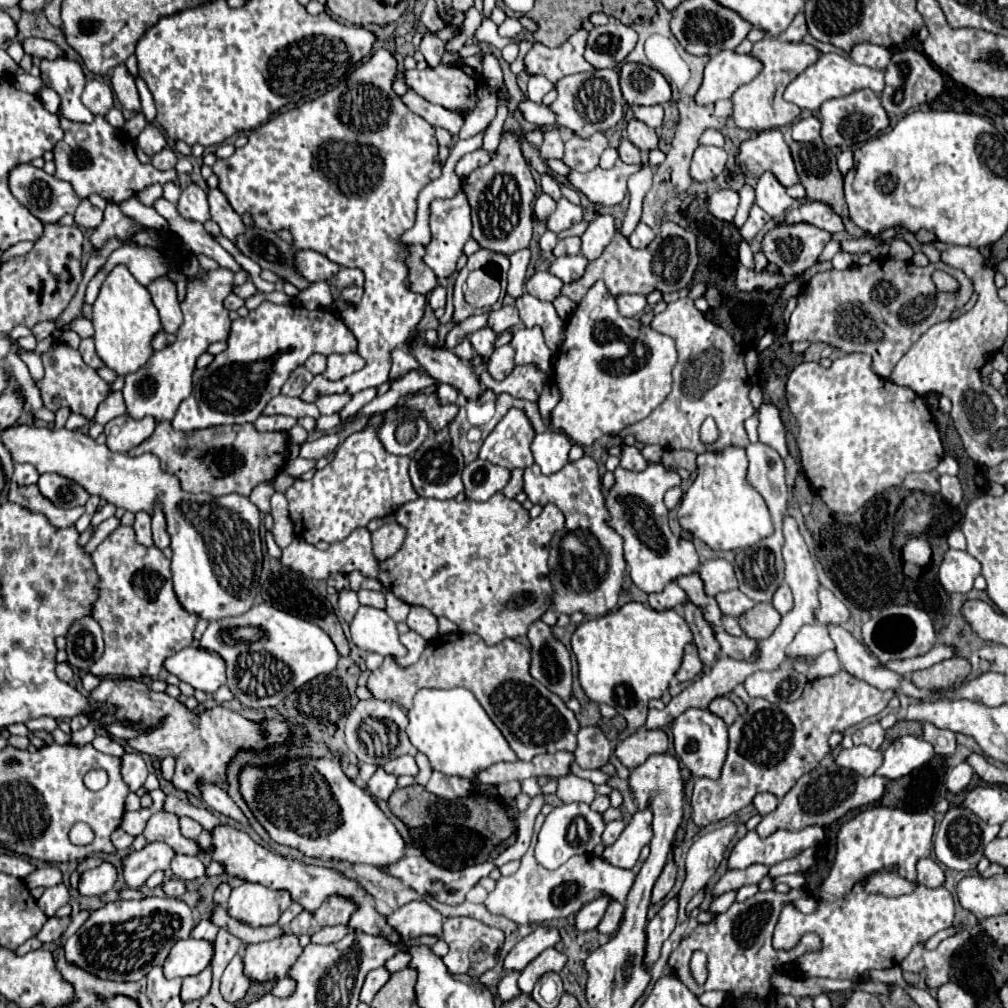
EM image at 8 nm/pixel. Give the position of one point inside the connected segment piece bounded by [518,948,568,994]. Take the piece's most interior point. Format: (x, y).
(551, 960)

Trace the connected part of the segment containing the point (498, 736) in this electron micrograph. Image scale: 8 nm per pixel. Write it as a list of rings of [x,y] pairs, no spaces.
[[[466,688],[420,690],[414,696],[414,706],[408,710],[408,720],[410,724],[406,732],[410,742],[428,756],[432,770],[442,774],[468,778],[468,774],[476,774],[478,768],[518,760],[502,732]]]

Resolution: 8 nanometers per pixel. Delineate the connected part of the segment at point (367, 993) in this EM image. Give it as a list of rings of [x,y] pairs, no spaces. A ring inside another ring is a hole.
[[[376,968],[376,970],[372,970],[372,972],[366,976],[366,980],[364,980],[364,986],[362,986],[362,992],[360,992],[360,1002],[370,1004],[372,998],[376,996],[376,992],[388,982],[388,978],[390,978],[390,974],[388,974],[386,968]]]

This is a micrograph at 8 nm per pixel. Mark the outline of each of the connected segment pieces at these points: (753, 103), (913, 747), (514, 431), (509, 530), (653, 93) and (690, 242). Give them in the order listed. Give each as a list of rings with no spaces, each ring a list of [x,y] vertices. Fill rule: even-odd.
[[[764,36],[760,42],[756,42],[750,50],[752,56],[756,56],[762,62],[762,72],[748,84],[740,86],[734,94],[732,94],[732,120],[738,128],[744,130],[770,130],[770,128],[780,128],[780,126],[788,126],[792,124],[798,114],[800,108],[796,104],[790,104],[782,98],[784,88],[800,74],[804,72],[804,68],[808,68],[810,64],[814,64],[820,56],[820,52],[814,46],[808,46],[804,42],[792,44],[792,42],[780,42],[778,38],[772,36]]]
[[[902,736],[888,746],[888,750],[884,752],[884,764],[876,770],[876,774],[888,780],[896,780],[924,766],[932,758],[934,748],[930,742],[918,736]]]
[[[512,408],[484,440],[480,448],[480,458],[492,464],[504,466],[508,470],[528,468],[534,464],[530,444],[534,440],[534,430],[526,414]]]
[[[496,492],[486,502],[474,500],[436,500],[436,498],[418,498],[398,508],[396,520],[408,530],[408,536],[402,548],[390,556],[388,560],[376,560],[372,552],[371,534],[367,528],[356,528],[346,540],[330,544],[328,550],[318,550],[314,544],[306,540],[294,538],[290,546],[282,550],[280,562],[314,580],[326,580],[330,574],[342,572],[350,574],[354,570],[362,572],[365,577],[374,578],[382,584],[382,588],[398,596],[402,602],[410,606],[424,606],[436,618],[446,616],[454,624],[458,624],[460,632],[478,634],[488,646],[498,644],[506,638],[526,636],[532,622],[540,620],[542,614],[552,604],[552,584],[548,570],[548,548],[552,536],[564,528],[564,514],[554,506],[544,506],[538,518],[530,518],[528,510],[512,498],[506,498],[502,492]]]
[[[622,64],[620,68],[620,88],[628,106],[642,104],[654,106],[670,102],[672,92],[666,78],[644,64]]]
[[[664,222],[660,232],[656,234],[656,238],[644,250],[632,248],[628,244],[628,238],[624,238],[620,234],[620,230],[616,230],[616,236],[606,246],[602,256],[588,264],[586,274],[580,280],[564,284],[562,294],[578,304],[596,280],[604,280],[608,292],[616,298],[622,294],[648,296],[652,290],[660,290],[662,294],[664,292],[678,292],[678,290],[684,290],[692,282],[692,276],[698,268],[698,262],[700,260],[698,260],[696,236],[690,230],[686,230],[674,222]]]

